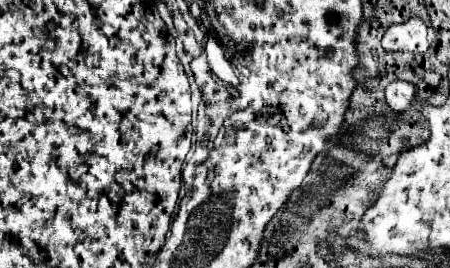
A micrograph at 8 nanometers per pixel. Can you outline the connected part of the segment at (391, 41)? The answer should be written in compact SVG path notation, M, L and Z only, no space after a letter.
M412 16L402 24L390 26L383 35L381 44L386 51L410 50L414 53L423 53L430 46L427 32L428 26L424 24L424 20L418 16Z

